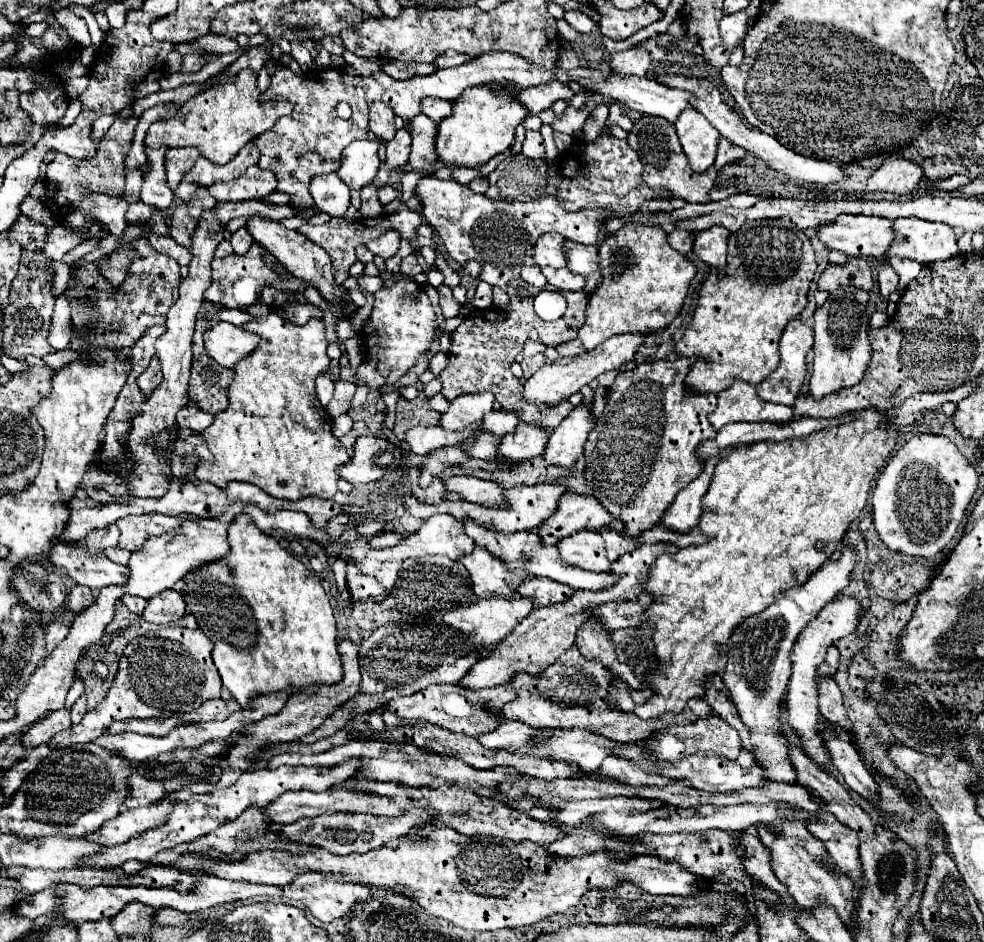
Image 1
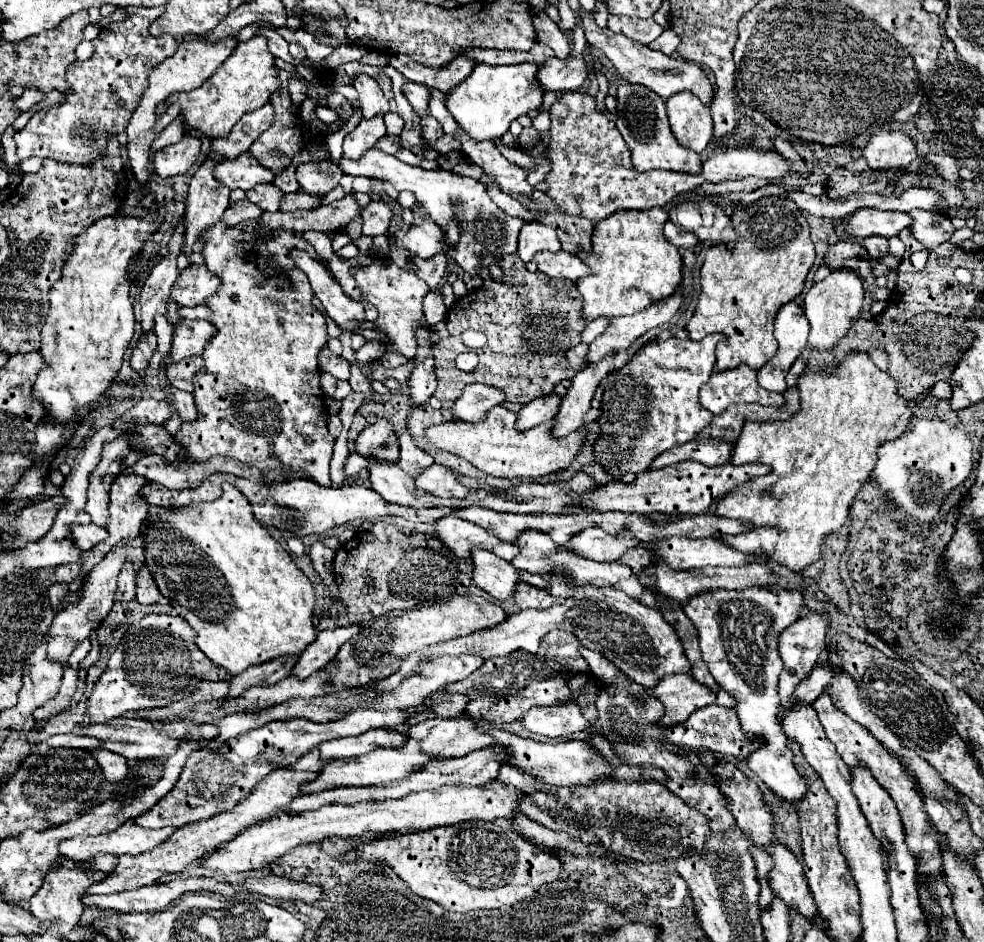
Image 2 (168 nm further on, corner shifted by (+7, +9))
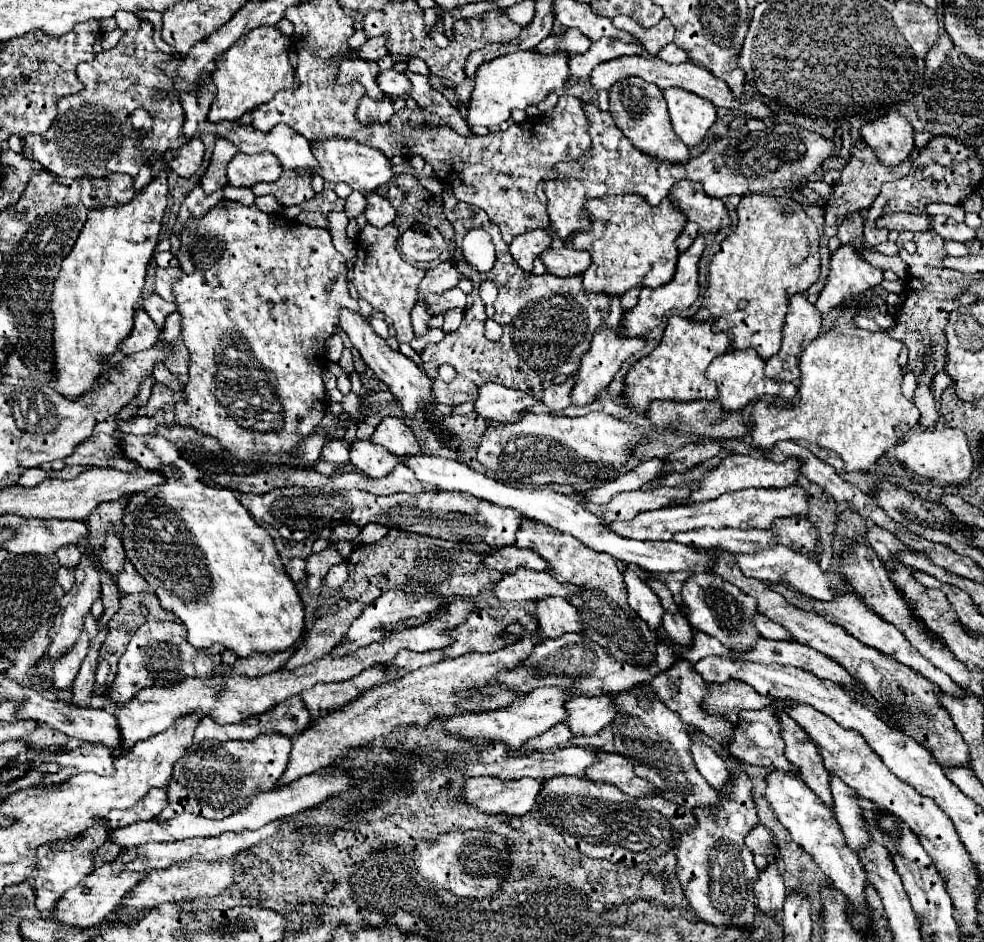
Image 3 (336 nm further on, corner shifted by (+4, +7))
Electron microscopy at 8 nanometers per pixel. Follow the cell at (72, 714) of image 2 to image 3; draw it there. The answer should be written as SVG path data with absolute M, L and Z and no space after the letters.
M100 629L98 637L90 643L88 655L84 657L80 673L78 673L78 677L74 681L74 687L72 687L70 705L88 707L88 703L94 695L94 673L96 673L96 667L98 667L98 649L100 649L100 643L104 641L104 637L106 637L106 629Z

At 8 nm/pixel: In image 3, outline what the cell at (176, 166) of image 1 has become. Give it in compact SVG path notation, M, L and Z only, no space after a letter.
M194 137L182 149L168 151L162 159L176 175L192 177L202 165L202 155L204 155L204 145L198 137Z

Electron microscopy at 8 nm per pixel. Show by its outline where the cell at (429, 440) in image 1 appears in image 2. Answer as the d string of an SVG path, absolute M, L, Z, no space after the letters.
M495 407L489 411L487 419L481 423L457 421L457 423L441 423L441 425L429 427L427 439L439 449L445 449L449 453L455 453L467 459L479 471L485 471L487 475L505 477L505 479L523 479L523 477L539 479L543 475L569 469L569 465L579 455L589 435L587 427L579 427L567 437L555 437L553 419L549 423L543 423L525 431L517 431L515 423L517 423L517 413L511 413L505 407Z

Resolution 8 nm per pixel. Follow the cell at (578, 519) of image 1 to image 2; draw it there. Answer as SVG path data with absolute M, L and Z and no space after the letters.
M685 461L685 463L677 463L675 467L641 473L637 475L637 481L633 485L621 481L607 483L597 491L581 497L581 501L593 511L623 511L623 513L639 513L639 515L651 515L651 513L699 515L699 513L707 513L717 497L733 491L741 483L747 483L759 475L767 475L769 471L771 471L769 465L759 465L759 463L755 465L723 463L719 467L707 467L695 461Z

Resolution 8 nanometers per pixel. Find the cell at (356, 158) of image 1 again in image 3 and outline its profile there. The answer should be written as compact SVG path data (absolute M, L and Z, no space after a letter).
M364 97L356 111L360 125L374 125L374 123L390 121L392 115L394 115L394 109L392 109L392 101L388 97L382 103L376 103L376 101L370 101L368 97Z

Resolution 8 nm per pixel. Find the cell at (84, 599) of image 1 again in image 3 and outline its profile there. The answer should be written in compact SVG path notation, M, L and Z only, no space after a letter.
M70 545L70 547L58 549L56 557L58 557L58 561L60 561L62 567L66 567L66 569L74 569L74 567L78 565L78 561L80 561L80 551L78 551L78 547Z

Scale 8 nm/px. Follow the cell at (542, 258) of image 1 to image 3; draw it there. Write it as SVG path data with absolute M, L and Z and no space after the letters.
M536 229L530 233L522 233L518 237L514 237L514 241L510 243L510 253L514 257L514 261L526 271L532 271L532 263L534 259L552 245L554 237L548 233L548 229Z

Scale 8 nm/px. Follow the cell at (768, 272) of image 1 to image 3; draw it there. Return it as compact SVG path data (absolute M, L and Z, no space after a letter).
M764 193L742 195L736 207L738 223L736 229L722 241L720 251L710 263L710 283L708 283L708 313L714 319L714 333L730 331L734 335L732 349L752 347L760 359L770 359L778 353L782 343L782 325L788 307L788 297L804 293L820 277L820 255L818 239L820 233L810 217L804 213L802 205L790 197L772 197Z

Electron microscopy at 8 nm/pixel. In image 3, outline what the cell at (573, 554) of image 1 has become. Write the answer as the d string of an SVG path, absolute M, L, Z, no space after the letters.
M790 485L790 487L782 487L782 489L742 489L738 493L724 493L722 497L718 497L714 501L644 511L644 513L638 513L630 521L612 523L610 529L614 529L614 533L618 533L620 537L630 537L630 539L638 539L638 541L654 541L654 539L668 541L678 531L692 531L692 529L700 529L700 527L770 529L772 521L776 517L792 517L792 515L800 515L800 513L804 513L804 515L808 513L806 491L800 485Z

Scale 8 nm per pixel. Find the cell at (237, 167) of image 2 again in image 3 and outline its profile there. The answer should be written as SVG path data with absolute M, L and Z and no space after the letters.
M238 153L228 165L228 183L232 187L252 187L260 181L276 181L282 175L282 167L272 153L244 155Z

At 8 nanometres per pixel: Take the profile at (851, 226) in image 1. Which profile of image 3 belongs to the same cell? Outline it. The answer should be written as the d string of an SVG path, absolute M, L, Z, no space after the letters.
M888 213L878 217L876 221L878 229L888 229L888 231L926 231L930 229L930 217L926 213L922 215L910 215L910 213Z

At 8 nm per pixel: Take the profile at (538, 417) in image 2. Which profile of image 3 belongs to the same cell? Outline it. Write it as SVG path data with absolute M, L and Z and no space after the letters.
M568 377L566 383L560 383L560 385L552 385L544 391L544 397L542 397L542 403L550 409L550 411L562 411L570 405L570 391L574 387L574 379Z

